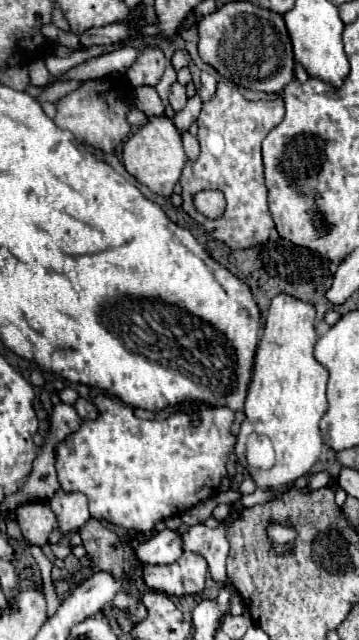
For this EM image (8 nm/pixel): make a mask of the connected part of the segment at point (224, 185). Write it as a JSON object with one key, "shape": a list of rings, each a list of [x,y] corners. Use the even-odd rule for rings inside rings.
{"shape":[[[218,82],[212,100],[202,104],[198,116],[198,140],[200,156],[182,170],[182,208],[194,218],[214,240],[224,242],[232,250],[252,248],[264,244],[274,226],[264,186],[264,166],[262,166],[262,138],[282,122],[282,98],[274,96],[270,100],[246,100],[234,86]],[[200,190],[220,190],[226,198],[226,212],[218,220],[206,220],[192,206],[192,196]]]}

